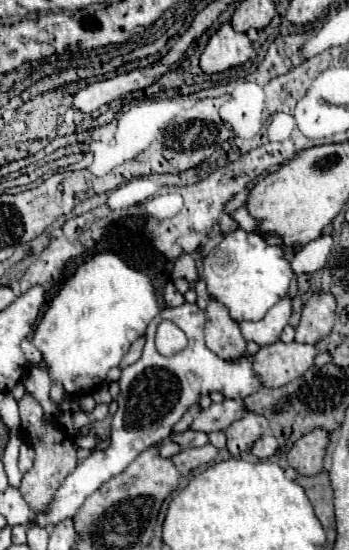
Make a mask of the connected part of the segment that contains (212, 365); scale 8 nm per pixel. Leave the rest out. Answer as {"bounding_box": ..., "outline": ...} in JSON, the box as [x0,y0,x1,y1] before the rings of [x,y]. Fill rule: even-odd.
{"bounding_box":[31,303,263,529],"outline":[[[183,303],[173,309],[163,309],[159,317],[151,321],[151,325],[147,327],[147,343],[143,347],[141,359],[125,367],[121,373],[121,379],[119,379],[121,393],[117,399],[119,409],[113,417],[113,425],[111,425],[113,433],[109,439],[109,447],[105,451],[97,449],[85,461],[77,463],[75,471],[55,491],[55,497],[47,505],[47,509],[33,513],[31,523],[47,529],[67,517],[73,517],[79,505],[83,505],[83,501],[91,493],[95,493],[111,477],[119,475],[141,451],[167,439],[173,425],[183,417],[183,413],[193,403],[199,401],[203,393],[219,391],[229,399],[245,399],[263,387],[259,377],[255,377],[251,355],[241,355],[235,361],[225,361],[215,353],[211,353],[211,349],[207,349],[203,339],[203,325],[205,325],[205,313],[191,303]],[[163,319],[173,321],[181,331],[185,331],[189,341],[187,347],[175,353],[173,357],[165,357],[155,349],[155,329]]]}

